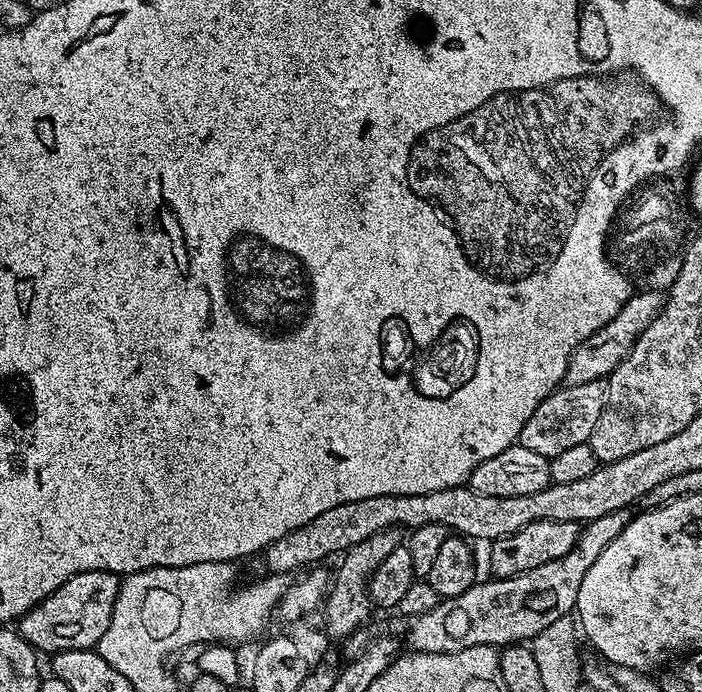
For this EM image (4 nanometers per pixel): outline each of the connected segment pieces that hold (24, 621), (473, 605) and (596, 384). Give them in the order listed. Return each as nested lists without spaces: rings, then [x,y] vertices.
[[[114,572],[74,574],[74,578],[70,578],[62,586],[58,586],[58,590],[54,590],[54,594],[50,594],[42,602],[38,602],[25,616],[20,617],[18,631],[21,638],[30,647],[41,653],[48,652],[47,654],[65,652],[66,650],[82,650],[83,648],[95,649],[99,645],[102,634],[106,634],[106,626],[110,626],[110,614],[114,614],[114,602],[118,598],[120,581],[121,577]]]
[[[627,508],[602,514],[602,518],[594,518],[583,525],[578,542],[570,554],[554,558],[554,562],[546,562],[543,566],[534,566],[534,570],[526,570],[521,576],[481,579],[472,584],[466,594],[441,599],[434,610],[426,610],[426,614],[415,617],[409,623],[412,624],[408,628],[409,649],[412,652],[448,654],[466,650],[470,646],[507,646],[531,642],[552,622],[575,609],[586,570],[590,570],[598,554],[602,554],[602,550],[606,550],[606,546],[610,546],[618,534],[622,534],[629,519]]]
[[[603,379],[557,388],[540,403],[534,414],[530,414],[530,418],[526,418],[526,426],[518,429],[519,447],[551,458],[570,450],[570,446],[588,443],[594,434],[594,426],[598,426],[598,418],[602,418],[607,397],[608,386]]]

